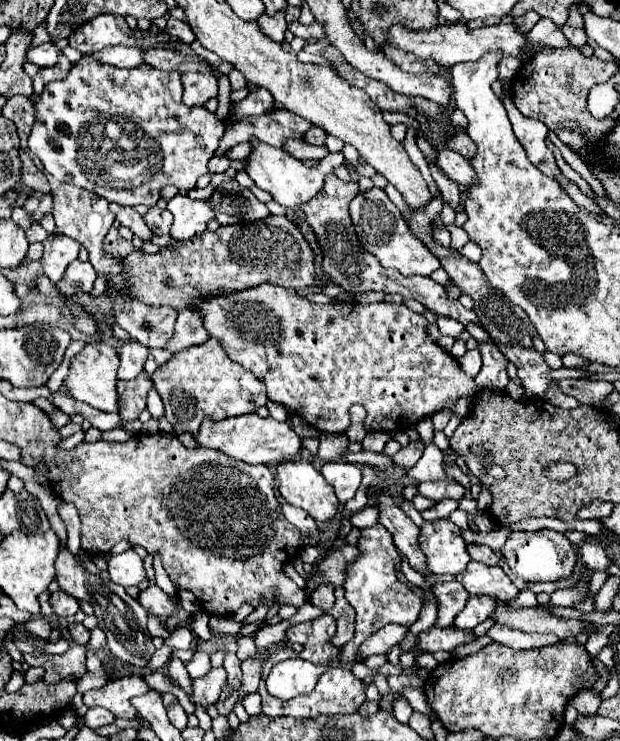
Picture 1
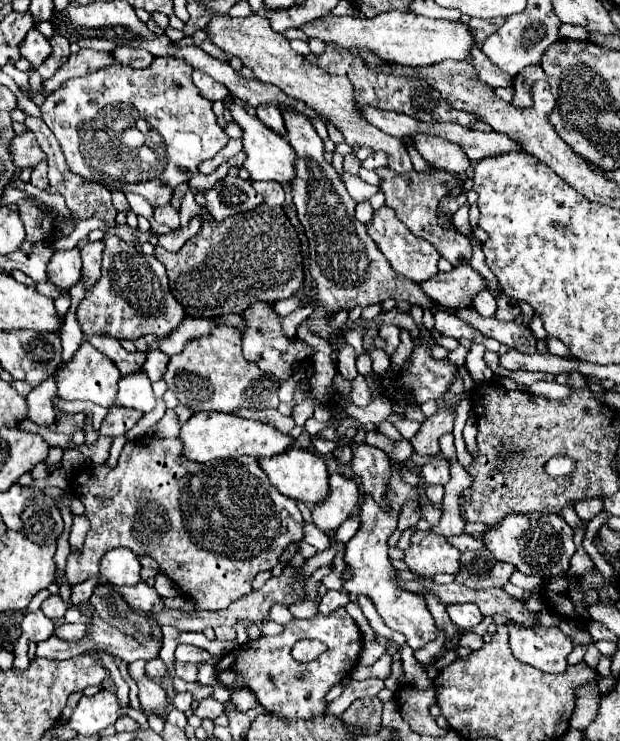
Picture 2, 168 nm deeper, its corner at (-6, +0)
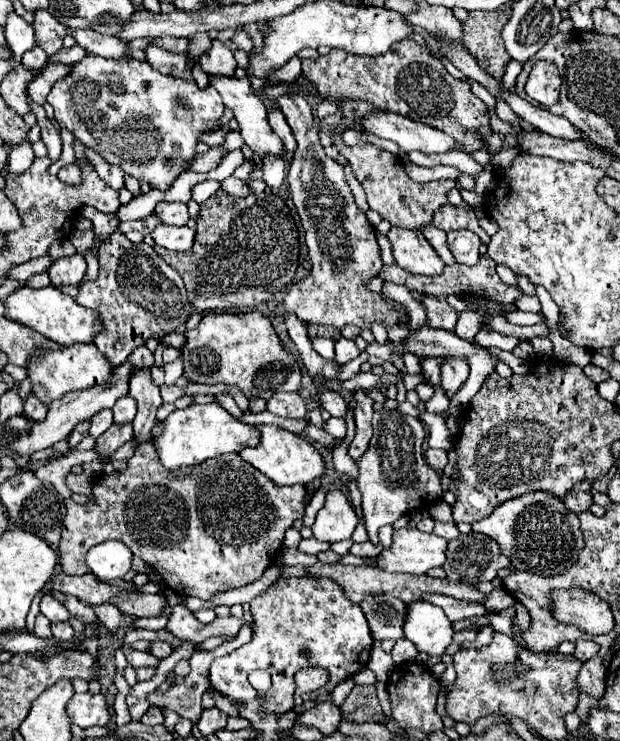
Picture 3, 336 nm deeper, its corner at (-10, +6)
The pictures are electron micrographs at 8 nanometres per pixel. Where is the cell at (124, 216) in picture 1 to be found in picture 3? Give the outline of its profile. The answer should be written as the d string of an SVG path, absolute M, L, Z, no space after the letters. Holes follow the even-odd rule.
M87 150L87 158L93 162L97 174L101 176L103 182L107 182L111 188L121 190L123 188L123 170L119 166L111 166L107 164L99 154L95 154L93 150Z

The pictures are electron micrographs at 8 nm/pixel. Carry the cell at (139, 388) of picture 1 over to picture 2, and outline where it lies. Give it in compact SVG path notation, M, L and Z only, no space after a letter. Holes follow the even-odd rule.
M111 406L107 418L101 422L99 434L117 438L117 436L125 434L127 430L131 430L141 416L143 414L139 414L139 410L119 410L117 406Z

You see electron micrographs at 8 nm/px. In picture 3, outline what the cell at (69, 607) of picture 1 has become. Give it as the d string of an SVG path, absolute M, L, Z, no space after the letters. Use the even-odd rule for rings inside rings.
M45 594L41 598L41 612L51 620L51 622L65 622L69 620L69 610L51 594Z

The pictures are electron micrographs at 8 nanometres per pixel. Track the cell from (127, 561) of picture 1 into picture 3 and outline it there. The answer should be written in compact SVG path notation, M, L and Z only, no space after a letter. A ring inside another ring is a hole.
M103 542L87 552L87 566L101 580L121 580L131 570L131 562L131 550L119 542Z

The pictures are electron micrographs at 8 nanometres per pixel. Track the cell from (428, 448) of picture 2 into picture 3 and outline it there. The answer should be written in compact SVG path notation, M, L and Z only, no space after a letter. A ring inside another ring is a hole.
M447 358L447 362L441 366L441 386L449 400L461 390L467 376L469 376L469 366L465 360Z

